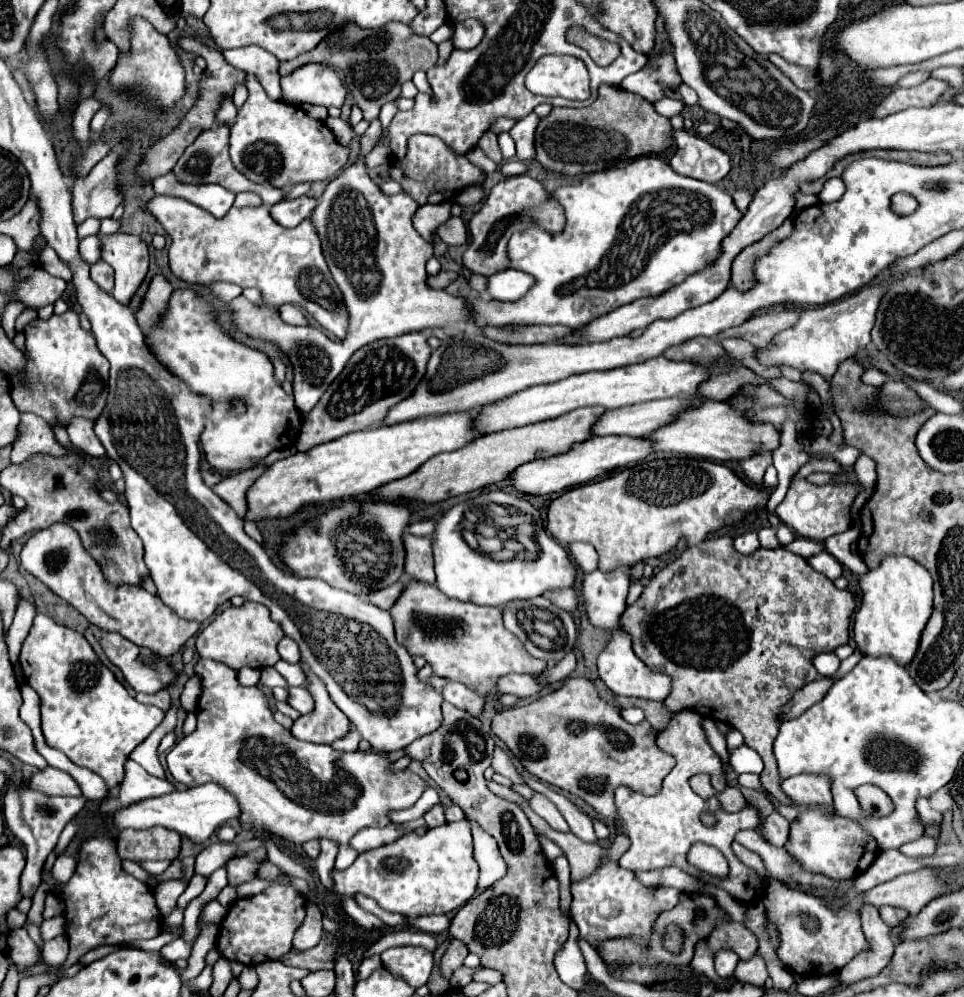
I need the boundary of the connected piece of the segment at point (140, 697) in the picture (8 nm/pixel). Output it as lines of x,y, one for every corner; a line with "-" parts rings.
166,690
158,692
158,694
136,694
136,700
142,704
152,704
158,706
160,710
168,712
170,710
170,694

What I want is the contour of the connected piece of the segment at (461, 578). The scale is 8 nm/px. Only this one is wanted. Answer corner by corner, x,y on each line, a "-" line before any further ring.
465,503
448,510
436,524
434,530
434,560
436,560
436,586
450,598
482,604
482,606
504,606
510,600
528,600
542,596
544,592
572,588
576,582
576,564
570,558
568,550
558,544
544,530
538,534
540,556
538,560
508,560
496,562
486,554
480,554
470,548
462,538
460,522
464,518

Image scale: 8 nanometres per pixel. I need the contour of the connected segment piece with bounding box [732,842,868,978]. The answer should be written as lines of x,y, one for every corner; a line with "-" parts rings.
734,842
732,848
734,848
734,854
746,866
754,868
758,872
758,876
764,878
764,882
766,882
764,906
768,910
770,920
780,930
782,942
780,942
778,958
786,964
788,970
792,970
794,974
800,974
800,976
808,976
808,978
818,976
818,974
820,976
822,974
834,974
834,972
842,970
854,956
868,950
868,940
862,932
858,912
850,912
846,906
834,910
824,902
824,898
818,898
814,894
806,894
806,892
788,888
782,882
776,882
768,874
762,858
756,852
740,846
738,842

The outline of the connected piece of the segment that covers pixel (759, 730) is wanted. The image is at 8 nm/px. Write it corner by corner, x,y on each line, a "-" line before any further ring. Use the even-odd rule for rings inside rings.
720,536
706,538
698,546
686,548
680,558
652,576
642,596
624,610
620,624
632,638
634,654
648,668
666,672
672,678
672,694
664,704
672,712
688,708
702,718
726,722
740,730
744,742
764,760
766,770
760,776
762,786
778,802
792,804
780,788
780,776
772,754
772,742
780,728
778,716
796,690
820,676
812,658
820,652
834,652
848,642
848,626
854,608
854,596
848,590
838,590
832,580
814,572
802,556
786,548
760,548
750,556
742,556
734,552
730,536

